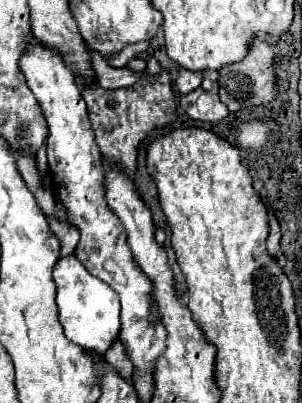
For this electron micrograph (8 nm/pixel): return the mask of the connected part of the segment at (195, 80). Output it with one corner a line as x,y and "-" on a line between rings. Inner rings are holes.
181,69
179,71
179,77
175,81
175,87
177,87
177,91
181,95
187,95
187,93
195,91
201,85
201,81
203,81
203,73
191,73
191,71

